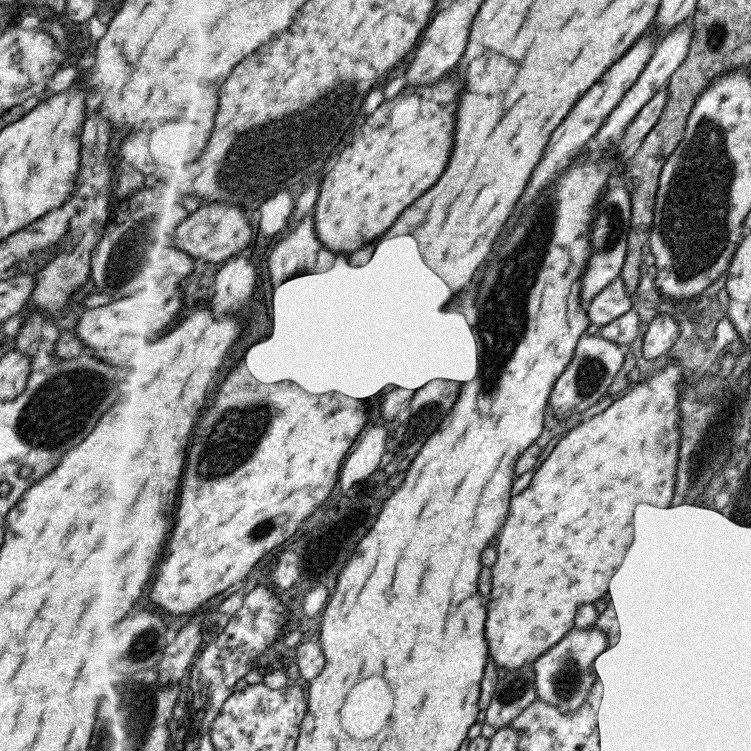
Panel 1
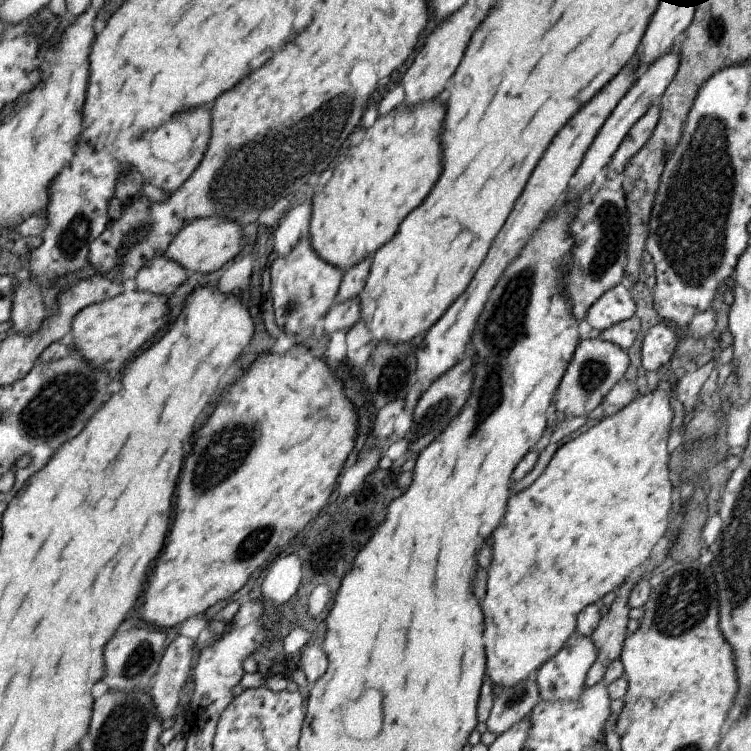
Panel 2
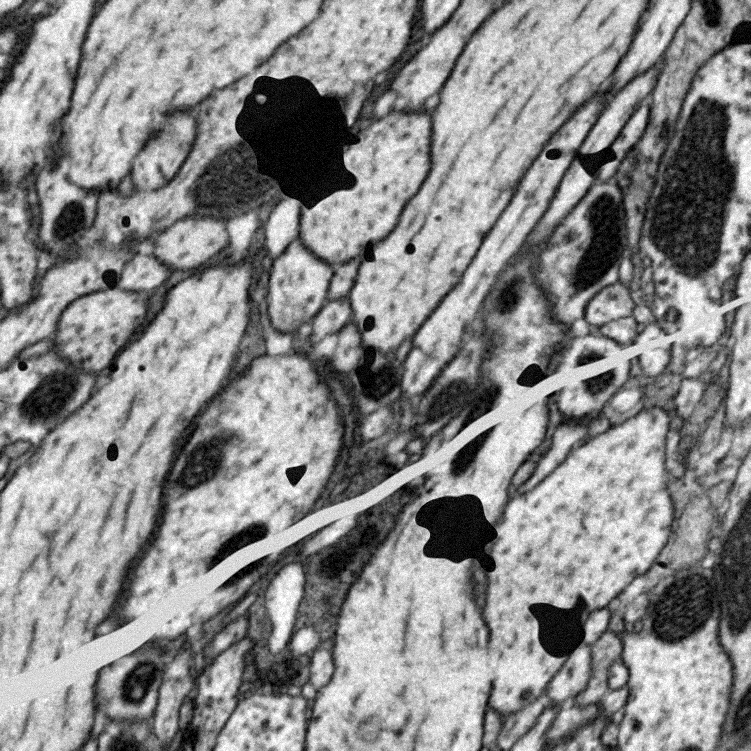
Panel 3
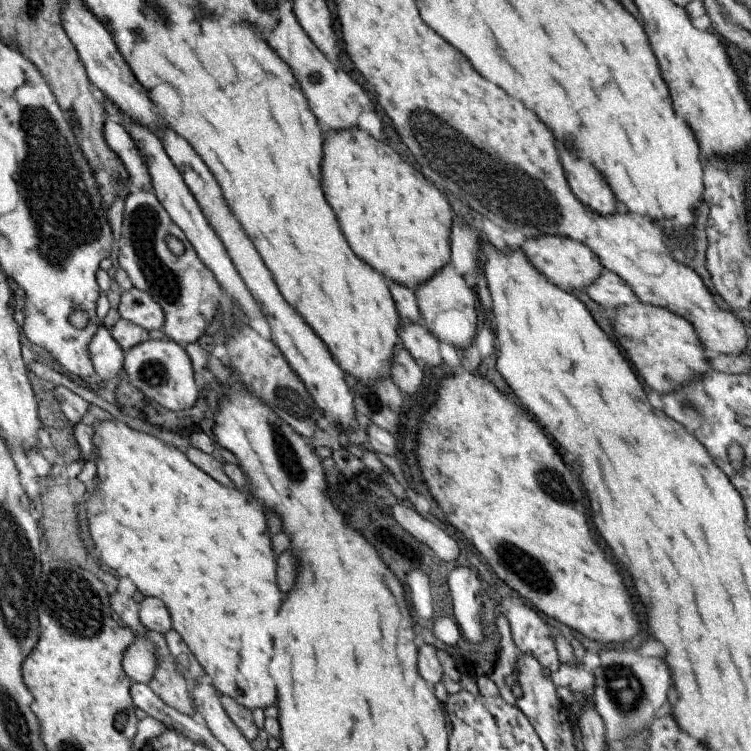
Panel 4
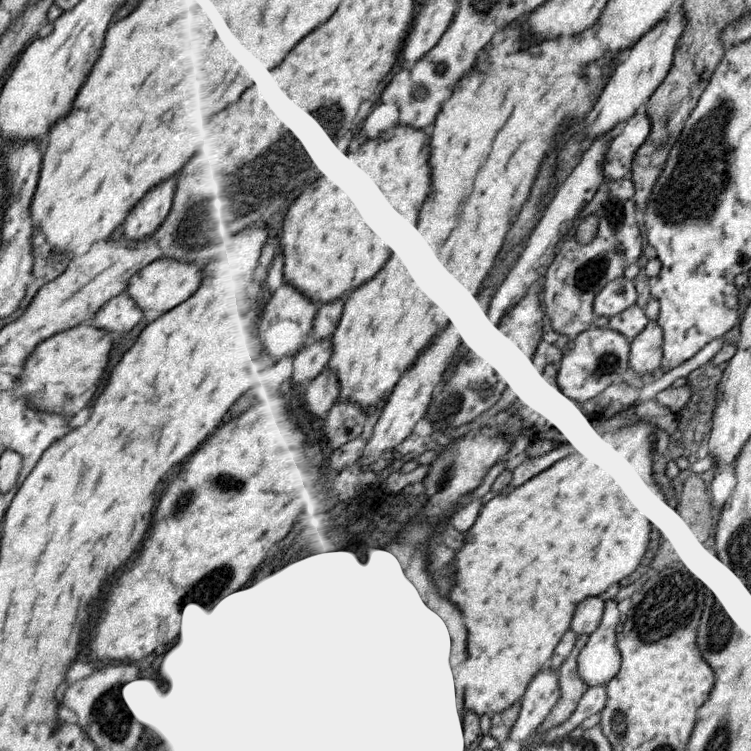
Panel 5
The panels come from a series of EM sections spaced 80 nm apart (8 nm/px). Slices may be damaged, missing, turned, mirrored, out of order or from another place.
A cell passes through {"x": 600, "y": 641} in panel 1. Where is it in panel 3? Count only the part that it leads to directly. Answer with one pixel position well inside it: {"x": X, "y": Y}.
{"x": 571, "y": 679}

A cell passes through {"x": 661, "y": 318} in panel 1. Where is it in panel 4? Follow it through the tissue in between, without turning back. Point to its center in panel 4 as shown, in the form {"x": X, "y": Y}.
{"x": 108, "y": 358}

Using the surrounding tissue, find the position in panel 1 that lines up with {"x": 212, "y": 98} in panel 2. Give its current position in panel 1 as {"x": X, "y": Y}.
{"x": 210, "y": 93}

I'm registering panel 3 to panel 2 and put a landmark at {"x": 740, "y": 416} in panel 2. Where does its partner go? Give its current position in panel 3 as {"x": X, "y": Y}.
{"x": 743, "y": 422}

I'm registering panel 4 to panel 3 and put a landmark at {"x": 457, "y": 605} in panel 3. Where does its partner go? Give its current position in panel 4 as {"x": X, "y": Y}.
{"x": 299, "y": 594}

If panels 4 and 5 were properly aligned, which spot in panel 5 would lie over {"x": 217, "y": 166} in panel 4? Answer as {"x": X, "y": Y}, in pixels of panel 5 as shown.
{"x": 541, "y": 153}

